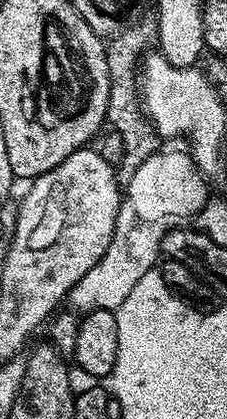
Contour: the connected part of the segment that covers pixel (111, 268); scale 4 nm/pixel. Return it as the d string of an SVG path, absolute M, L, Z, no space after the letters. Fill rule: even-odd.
M152 156L136 168L136 178L132 184L124 184L124 189L130 193L128 204L121 203L116 216L116 228L112 232L112 244L108 244L108 252L88 268L88 272L70 289L68 302L75 311L89 312L92 310L117 311L124 300L128 300L128 292L140 284L140 276L144 272L155 269L159 265L162 254L162 237L175 228L185 227L193 223L195 218L206 206L207 179L204 176L184 178L184 184L178 184L178 176L156 176L152 174ZM136 212L148 224L136 224Z

